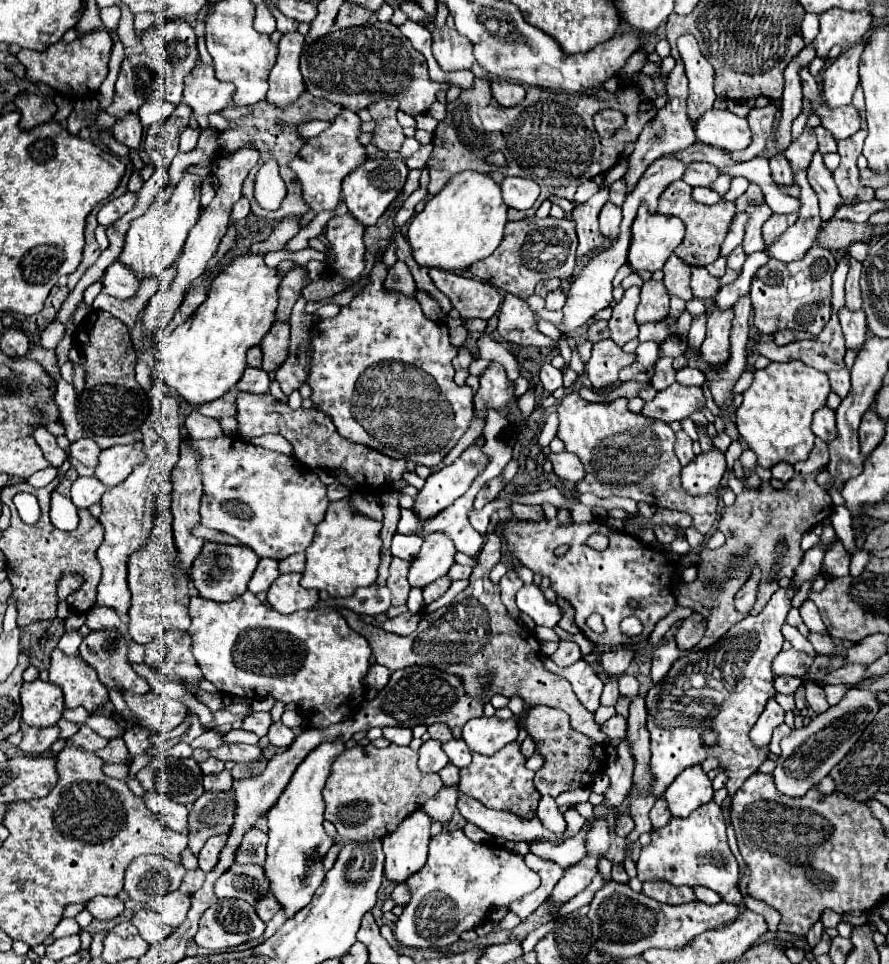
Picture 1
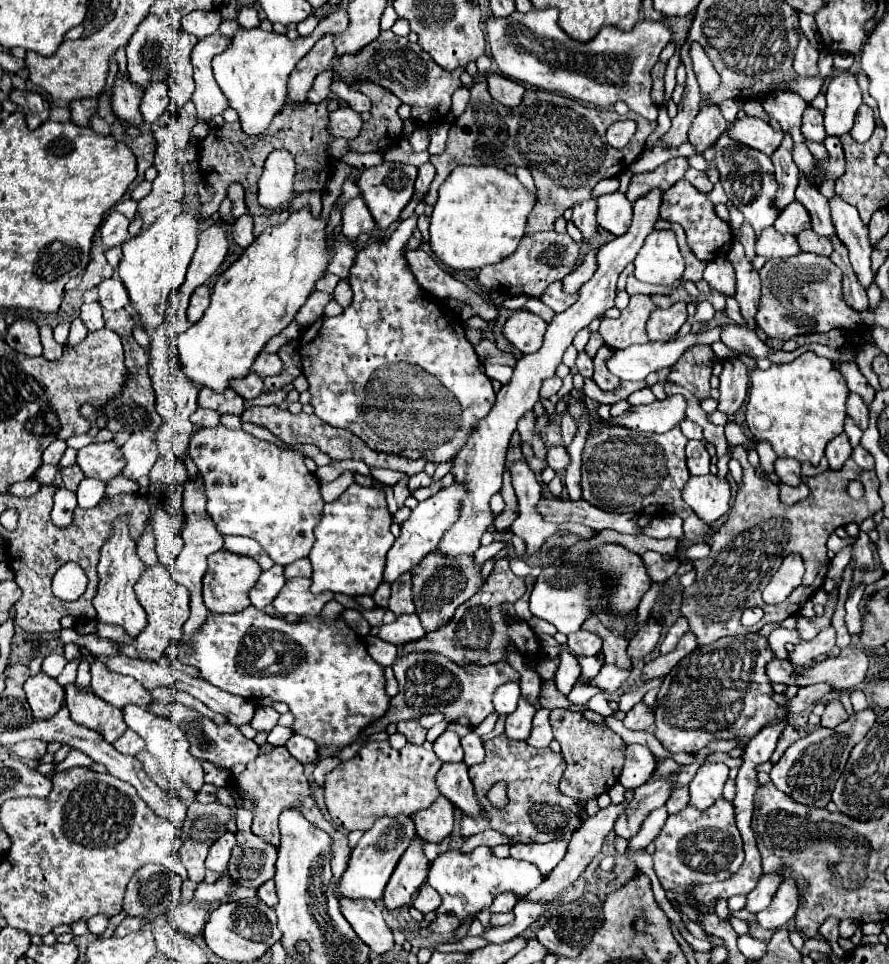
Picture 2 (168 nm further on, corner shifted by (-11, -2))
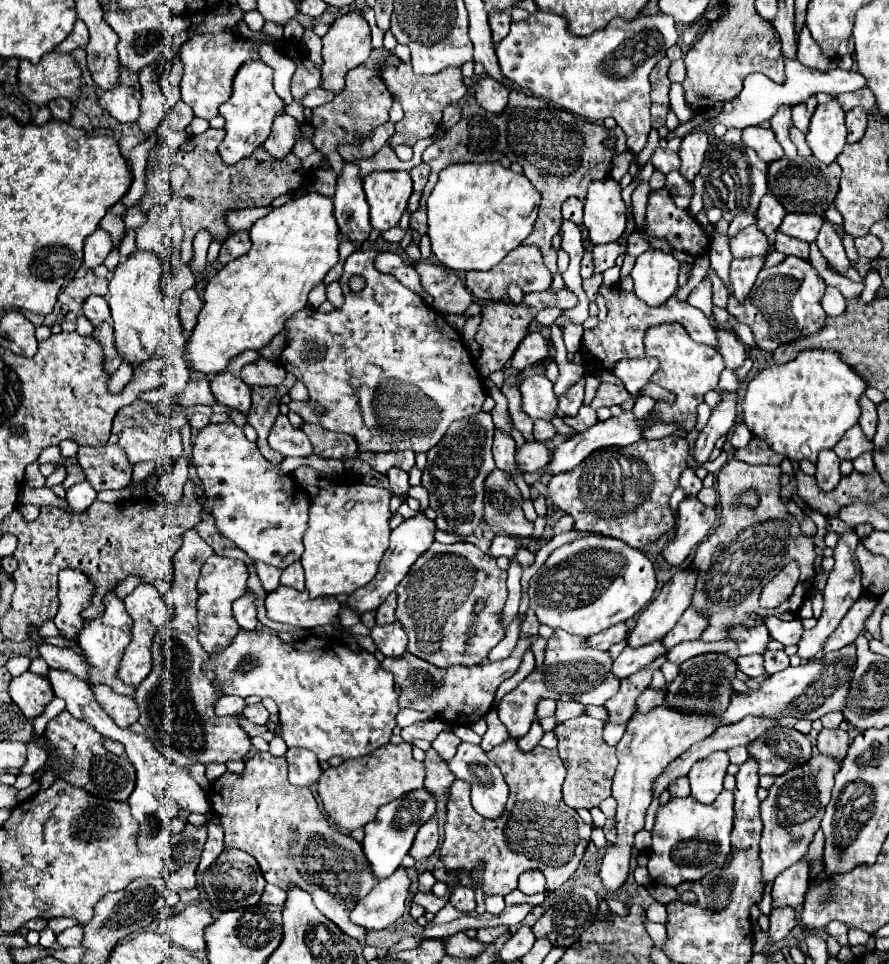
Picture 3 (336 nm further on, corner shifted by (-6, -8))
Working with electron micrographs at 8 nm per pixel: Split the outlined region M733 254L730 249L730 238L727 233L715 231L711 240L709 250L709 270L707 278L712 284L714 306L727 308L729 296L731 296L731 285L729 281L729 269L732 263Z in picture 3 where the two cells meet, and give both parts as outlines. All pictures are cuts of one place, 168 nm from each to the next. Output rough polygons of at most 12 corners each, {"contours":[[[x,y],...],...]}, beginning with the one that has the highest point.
{"contours":[[[715,231],[709,269],[730,288],[733,254],[727,233]],[[707,270],[714,306],[727,308],[731,289],[719,274]]]}

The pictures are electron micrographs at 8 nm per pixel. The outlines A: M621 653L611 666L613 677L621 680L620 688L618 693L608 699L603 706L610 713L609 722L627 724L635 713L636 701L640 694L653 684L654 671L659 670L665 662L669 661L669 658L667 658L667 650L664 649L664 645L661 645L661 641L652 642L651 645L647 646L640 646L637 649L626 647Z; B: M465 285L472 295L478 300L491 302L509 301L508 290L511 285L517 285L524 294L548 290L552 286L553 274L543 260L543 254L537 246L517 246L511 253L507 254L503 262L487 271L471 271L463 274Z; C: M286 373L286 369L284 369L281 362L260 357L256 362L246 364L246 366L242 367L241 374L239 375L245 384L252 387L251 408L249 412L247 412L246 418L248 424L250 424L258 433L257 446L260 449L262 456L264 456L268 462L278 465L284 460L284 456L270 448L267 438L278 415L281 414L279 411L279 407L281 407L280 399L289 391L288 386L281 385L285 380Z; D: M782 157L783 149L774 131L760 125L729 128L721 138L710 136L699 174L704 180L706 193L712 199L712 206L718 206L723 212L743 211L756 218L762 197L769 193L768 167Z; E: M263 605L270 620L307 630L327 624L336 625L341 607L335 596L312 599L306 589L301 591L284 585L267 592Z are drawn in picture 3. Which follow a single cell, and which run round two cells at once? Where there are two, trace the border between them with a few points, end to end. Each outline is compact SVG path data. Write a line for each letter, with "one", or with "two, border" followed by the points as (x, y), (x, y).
A: two, border (666, 653), (662, 653), (650, 665), (642, 667), (621, 681)
B: one
C: two, border (280, 385), (254, 385), (252, 387)
D: two, border (741, 129), (741, 140), (768, 165)
E: one

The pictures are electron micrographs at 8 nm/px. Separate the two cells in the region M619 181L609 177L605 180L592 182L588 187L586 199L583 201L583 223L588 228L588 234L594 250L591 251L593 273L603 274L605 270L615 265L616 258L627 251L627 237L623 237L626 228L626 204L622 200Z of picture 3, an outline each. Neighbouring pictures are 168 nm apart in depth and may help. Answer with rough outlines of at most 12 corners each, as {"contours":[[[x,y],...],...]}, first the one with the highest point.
{"contours":[[[619,181],[592,182],[583,223],[592,244],[623,237],[626,204]],[[627,237],[595,245],[593,273],[603,274],[627,251]]]}

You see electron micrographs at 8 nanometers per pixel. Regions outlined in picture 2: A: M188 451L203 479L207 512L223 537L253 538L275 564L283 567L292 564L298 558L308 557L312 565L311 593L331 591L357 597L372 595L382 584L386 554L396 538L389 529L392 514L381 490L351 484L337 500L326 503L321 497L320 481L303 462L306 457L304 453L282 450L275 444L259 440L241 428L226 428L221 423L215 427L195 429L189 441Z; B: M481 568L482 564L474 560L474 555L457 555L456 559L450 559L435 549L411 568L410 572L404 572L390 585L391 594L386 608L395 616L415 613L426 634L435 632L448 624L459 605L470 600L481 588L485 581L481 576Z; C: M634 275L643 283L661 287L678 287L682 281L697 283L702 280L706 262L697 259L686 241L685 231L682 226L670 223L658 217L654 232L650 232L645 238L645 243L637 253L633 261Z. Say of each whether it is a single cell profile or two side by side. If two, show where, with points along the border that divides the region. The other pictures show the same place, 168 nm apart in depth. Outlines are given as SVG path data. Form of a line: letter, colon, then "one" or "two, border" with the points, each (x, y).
A: two, border (326, 503), (322, 507), (320, 518), (314, 526), (314, 541), (308, 556)
B: two, border (410, 572), (411, 598), (414, 612)
C: two, border (654, 231), (670, 229), (674, 233), (680, 254), (685, 262), (680, 275), (681, 281)

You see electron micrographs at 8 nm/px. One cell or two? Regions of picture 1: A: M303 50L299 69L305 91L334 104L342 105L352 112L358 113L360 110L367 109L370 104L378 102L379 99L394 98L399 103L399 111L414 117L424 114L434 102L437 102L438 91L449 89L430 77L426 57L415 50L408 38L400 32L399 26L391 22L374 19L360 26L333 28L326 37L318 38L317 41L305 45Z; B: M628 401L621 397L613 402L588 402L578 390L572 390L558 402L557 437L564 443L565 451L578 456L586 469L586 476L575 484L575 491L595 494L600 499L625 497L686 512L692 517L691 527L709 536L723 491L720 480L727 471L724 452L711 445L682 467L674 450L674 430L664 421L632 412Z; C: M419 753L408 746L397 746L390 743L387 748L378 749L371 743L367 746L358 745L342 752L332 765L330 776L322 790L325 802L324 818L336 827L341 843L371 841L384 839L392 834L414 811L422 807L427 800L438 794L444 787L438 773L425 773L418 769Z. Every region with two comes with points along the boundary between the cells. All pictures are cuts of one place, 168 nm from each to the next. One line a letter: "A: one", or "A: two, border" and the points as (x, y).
A: one
B: two, border (683, 467), (680, 473), (681, 486), (688, 493), (698, 496), (719, 487)
C: one

